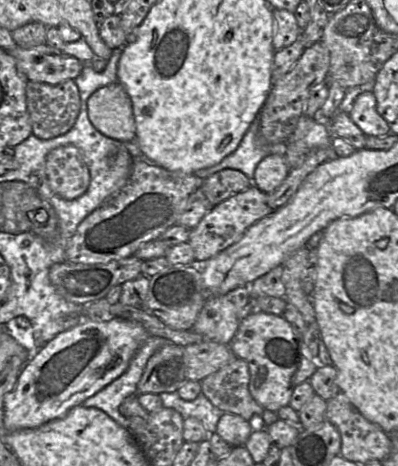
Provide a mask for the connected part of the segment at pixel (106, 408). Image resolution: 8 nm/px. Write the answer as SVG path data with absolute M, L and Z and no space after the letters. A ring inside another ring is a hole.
M149 336L131 359L126 371L93 396L84 400L81 405L104 411L115 422L128 429L129 421L120 413L119 406L126 397L139 394L137 384L149 358L167 343L173 342L163 337Z

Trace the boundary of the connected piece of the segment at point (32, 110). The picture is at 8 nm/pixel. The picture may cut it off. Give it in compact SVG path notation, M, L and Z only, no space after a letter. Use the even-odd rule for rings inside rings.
M28 80L26 101L32 134L44 140L67 133L75 124L80 112L80 94L74 80L66 80L56 85Z

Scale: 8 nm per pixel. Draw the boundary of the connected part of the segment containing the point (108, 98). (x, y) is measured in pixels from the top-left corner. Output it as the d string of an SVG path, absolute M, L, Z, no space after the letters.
M120 83L97 89L89 97L87 106L89 120L101 134L121 142L135 140L132 102Z

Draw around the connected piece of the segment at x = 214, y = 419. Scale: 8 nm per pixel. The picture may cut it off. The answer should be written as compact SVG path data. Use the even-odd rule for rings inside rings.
M177 392L161 393L159 396L163 407L176 410L184 419L188 417L199 419L209 434L216 433L217 423L225 413L215 407L202 393L192 401L183 400Z

